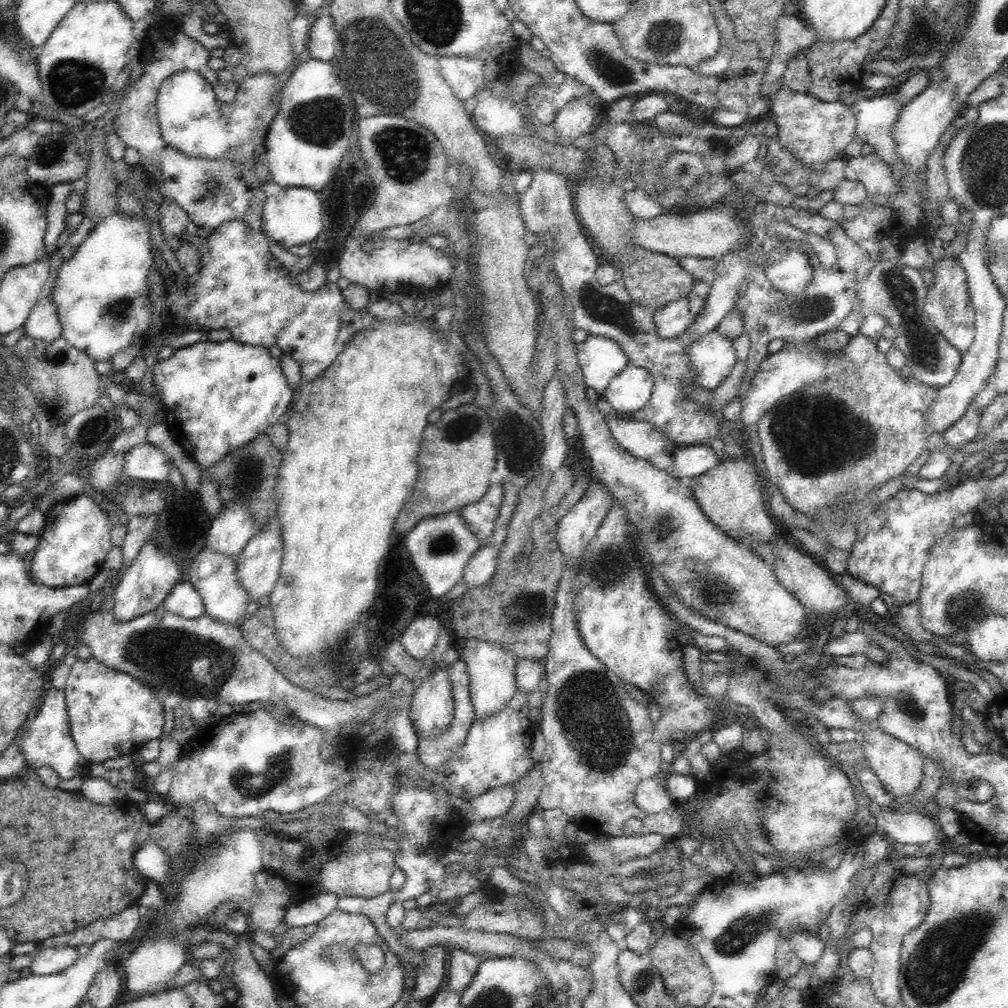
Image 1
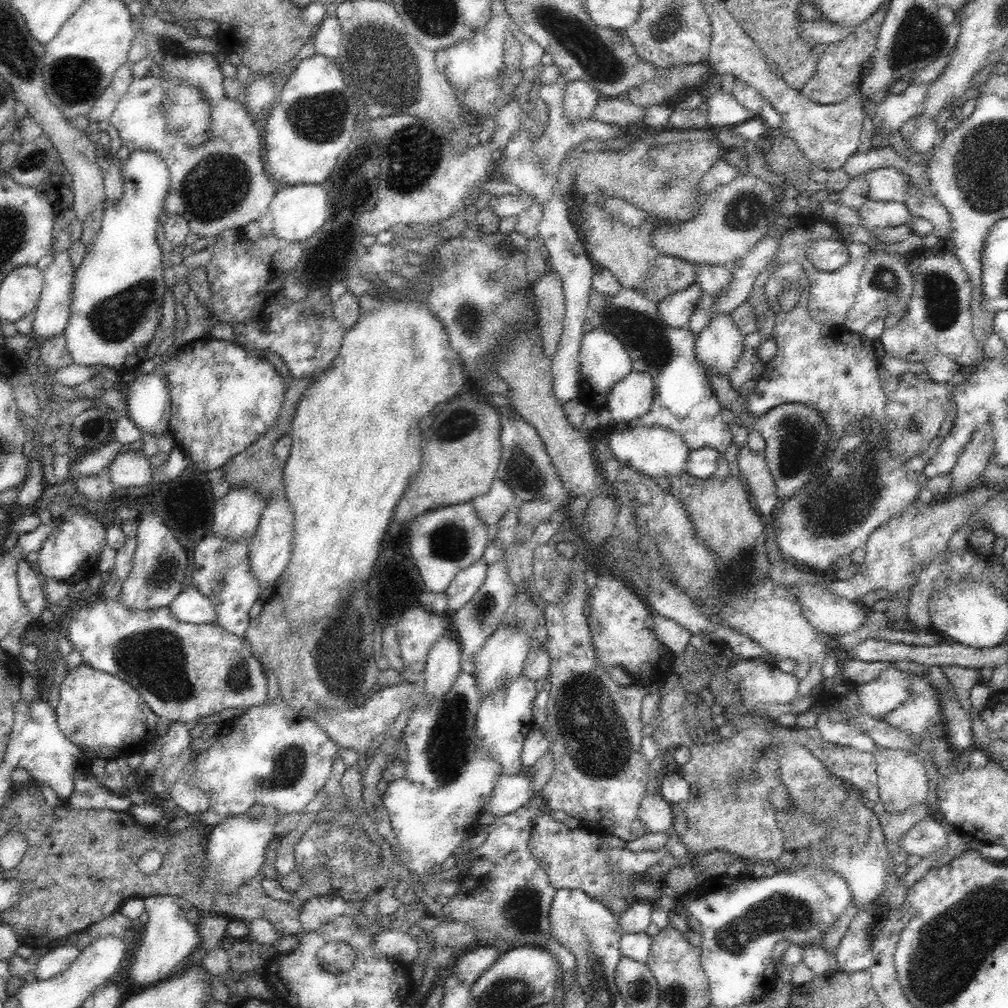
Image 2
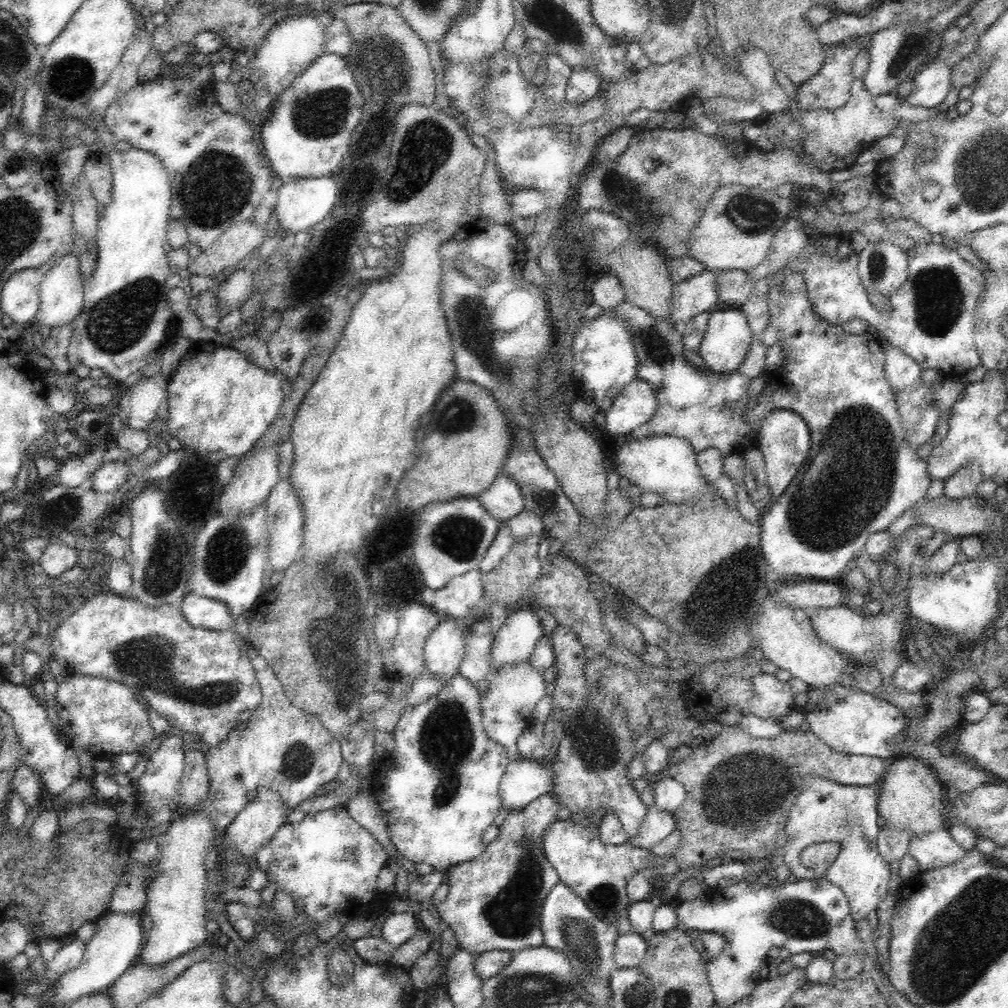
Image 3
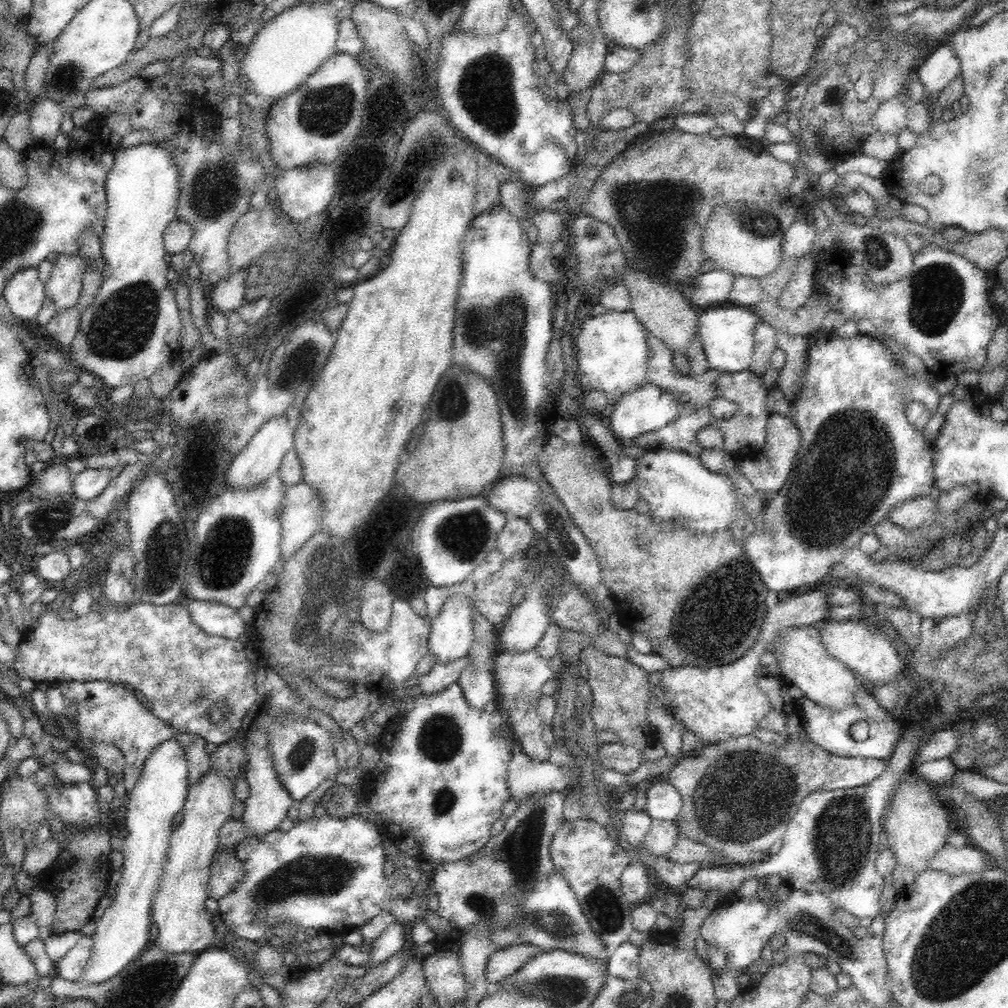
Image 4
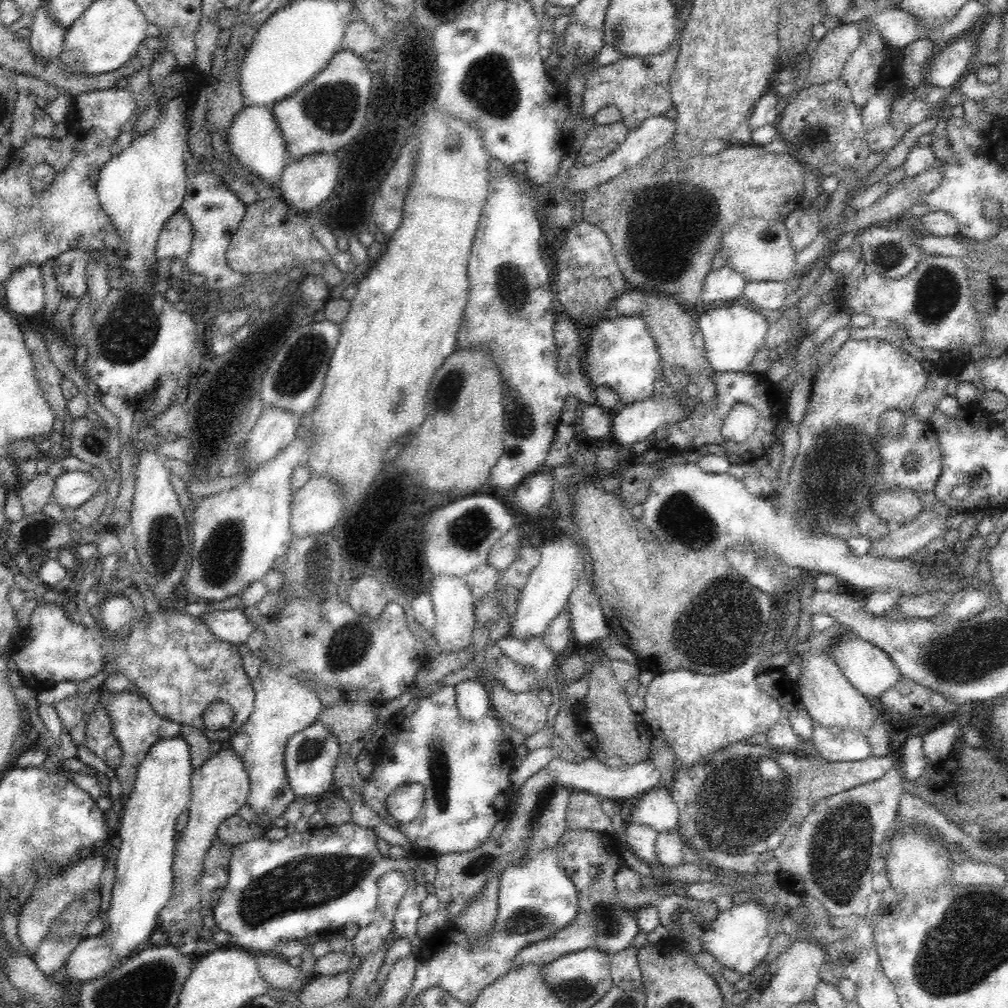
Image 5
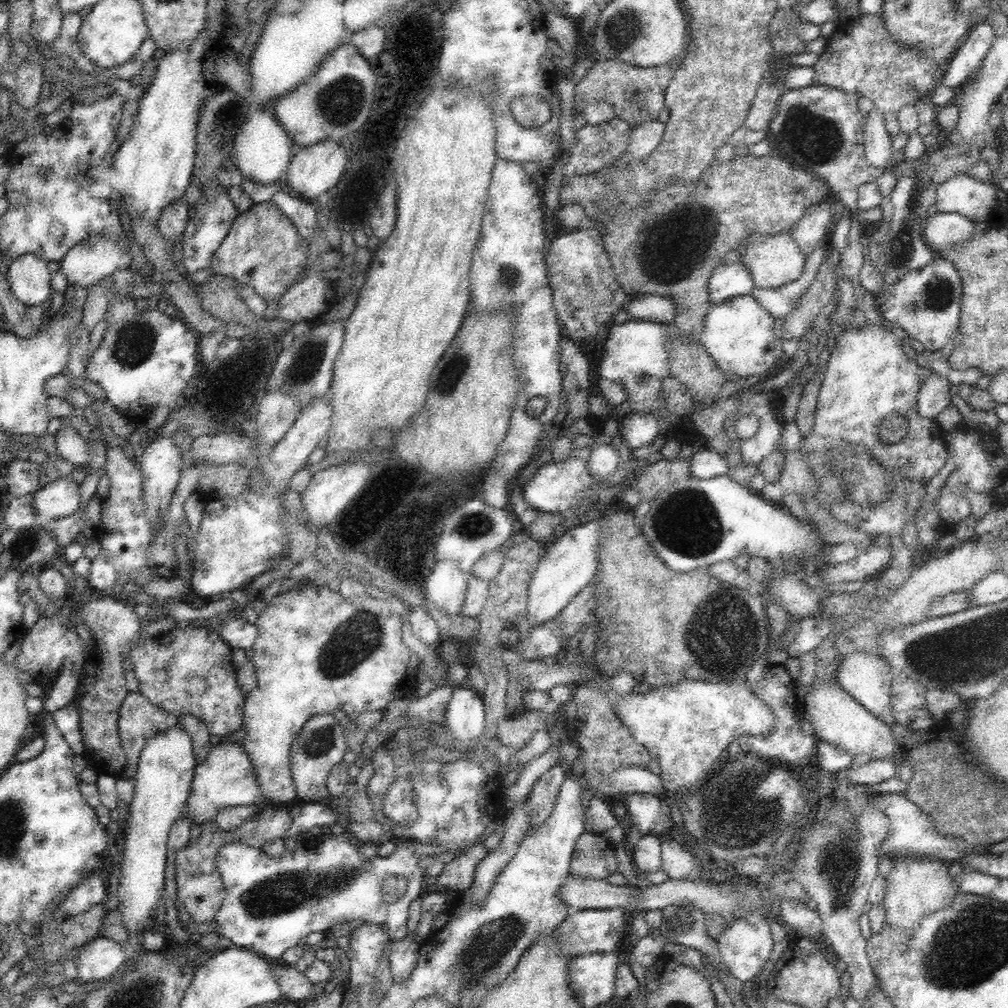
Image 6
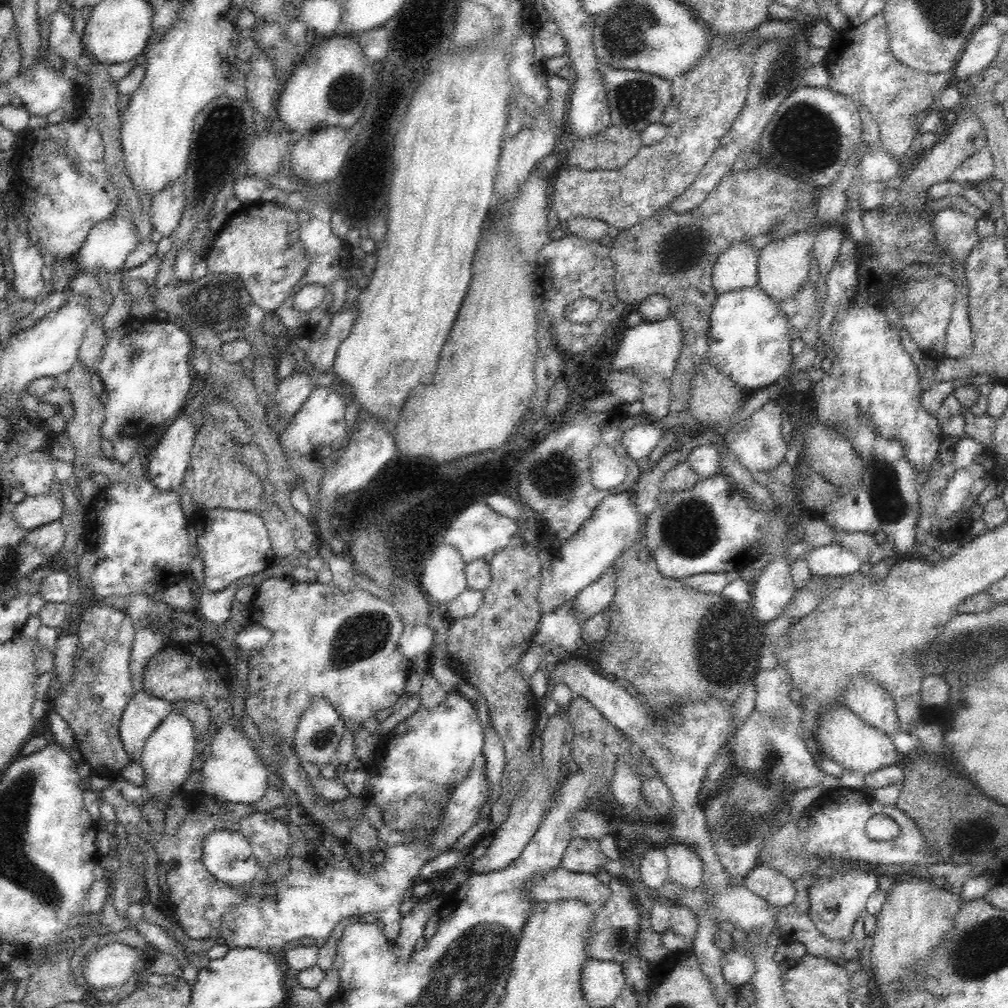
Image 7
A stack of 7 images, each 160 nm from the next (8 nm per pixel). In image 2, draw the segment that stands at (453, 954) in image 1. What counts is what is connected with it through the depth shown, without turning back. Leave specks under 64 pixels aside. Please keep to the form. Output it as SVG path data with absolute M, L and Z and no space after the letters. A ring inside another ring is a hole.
M477 944L453 961L454 971L462 979L462 983L472 986L482 972L488 970L490 964L496 962L500 956L500 952L494 945Z

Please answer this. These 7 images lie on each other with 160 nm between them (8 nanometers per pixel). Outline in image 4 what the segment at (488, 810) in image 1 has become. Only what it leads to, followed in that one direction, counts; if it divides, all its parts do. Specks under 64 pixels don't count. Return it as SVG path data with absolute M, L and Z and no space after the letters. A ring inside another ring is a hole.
M520 746L514 748L509 762L508 791L510 796L521 799L537 792L563 790L570 784L570 768L562 768L549 760L531 759Z

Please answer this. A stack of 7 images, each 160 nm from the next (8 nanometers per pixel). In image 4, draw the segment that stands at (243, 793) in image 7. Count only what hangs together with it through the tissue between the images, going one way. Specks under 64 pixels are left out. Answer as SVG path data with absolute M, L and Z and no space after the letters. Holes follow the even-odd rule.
M211 768L201 779L189 785L181 810L184 817L172 830L162 881L153 901L152 920L159 934L151 946L168 953L197 955L216 940L215 927L212 925L213 912L210 914L206 910L205 902L209 898L212 856L219 850L219 830L230 819L234 800L234 782L216 769Z

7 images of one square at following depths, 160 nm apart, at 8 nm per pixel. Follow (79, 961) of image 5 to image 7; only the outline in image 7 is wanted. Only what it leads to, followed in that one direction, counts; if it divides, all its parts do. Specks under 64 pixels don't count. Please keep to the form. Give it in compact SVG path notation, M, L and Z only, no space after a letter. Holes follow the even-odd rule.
M117 941L96 948L87 956L82 968L87 988L97 990L124 984L135 972L138 956L142 956L139 950Z

